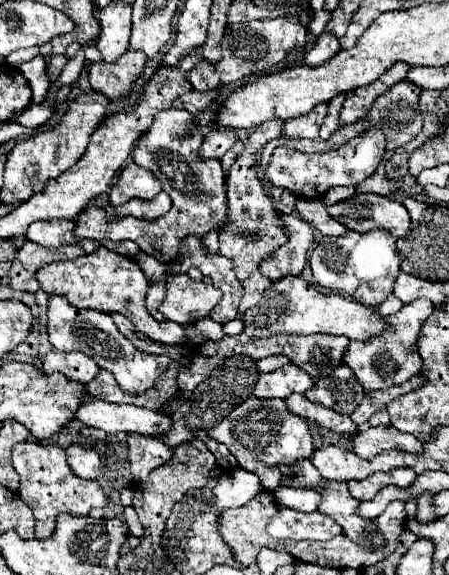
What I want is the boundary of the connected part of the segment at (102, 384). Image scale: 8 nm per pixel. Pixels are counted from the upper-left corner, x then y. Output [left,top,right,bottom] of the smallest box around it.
[85,369,151,408]

